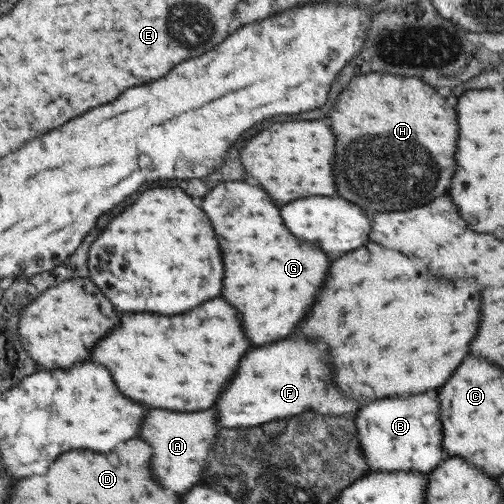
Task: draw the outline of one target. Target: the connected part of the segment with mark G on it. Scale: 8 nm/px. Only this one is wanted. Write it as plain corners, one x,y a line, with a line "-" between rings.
224,182
209,192
201,200
204,200
204,212
214,224
226,260
226,288
222,296
226,294
226,300
242,312
246,334
254,344
270,344
270,340
286,338
298,328
298,324
302,324
316,304
332,264
328,254
324,254
314,242
302,242
292,236
280,216
280,210
262,188
246,182

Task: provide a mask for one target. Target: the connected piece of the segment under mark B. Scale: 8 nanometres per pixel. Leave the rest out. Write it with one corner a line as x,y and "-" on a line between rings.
439,388
430,392
396,398
380,398
364,404
354,418
358,429
358,443
366,458
367,472
418,471
429,473
442,460
447,459
443,450
442,420

